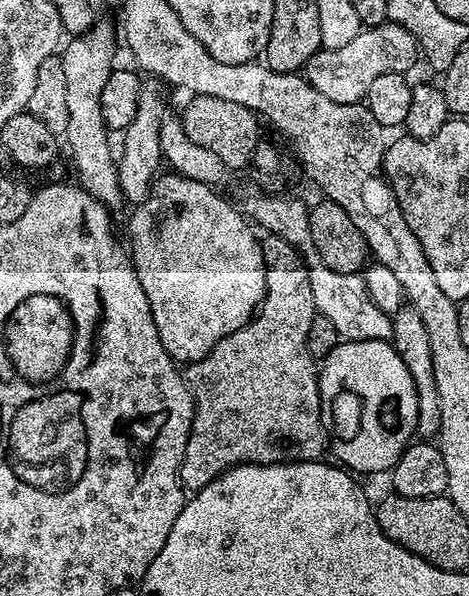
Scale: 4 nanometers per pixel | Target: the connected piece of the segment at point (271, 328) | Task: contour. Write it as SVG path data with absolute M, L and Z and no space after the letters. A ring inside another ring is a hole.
M266 236L261 241L263 251L263 263L265 264L265 297L261 300L261 306L253 314L252 320L248 321L239 331L227 335L208 353L202 361L190 364L184 370L183 376L193 394L193 422L185 448L185 458L181 464L181 484L186 490L196 491L207 487L227 469L234 469L236 465L277 465L280 461L297 461L300 463L313 463L318 460L321 452L327 449L327 434L325 431L325 419L321 416L321 392L319 391L319 365L311 355L307 347L307 331L311 331L311 323L319 314L315 307L315 295L311 295L311 279L309 269L303 263L303 259L282 237Z

